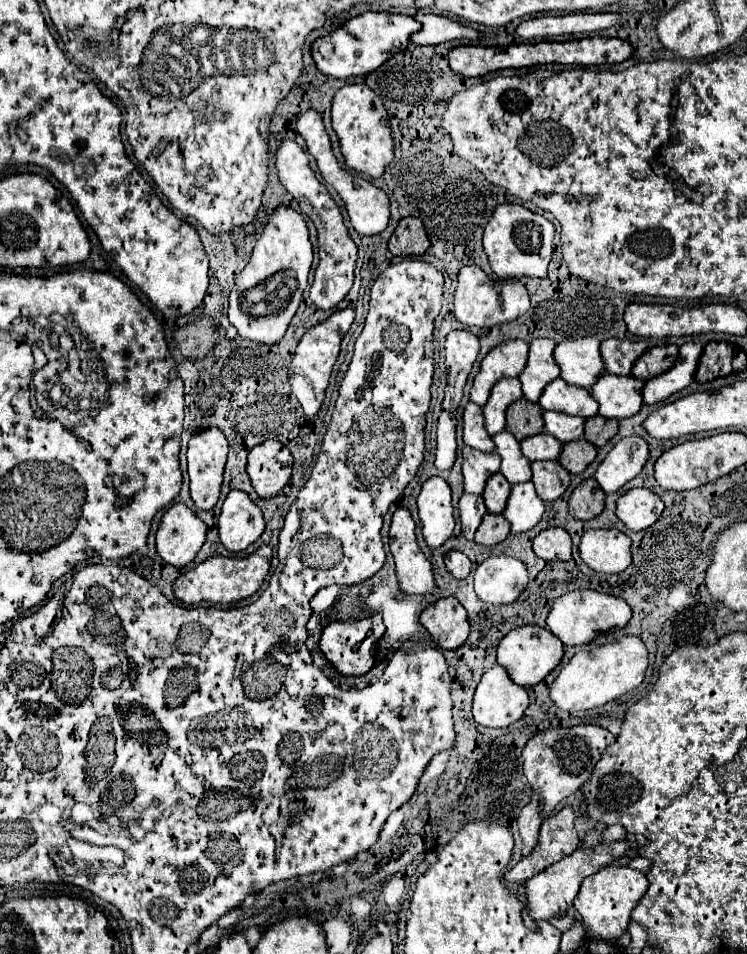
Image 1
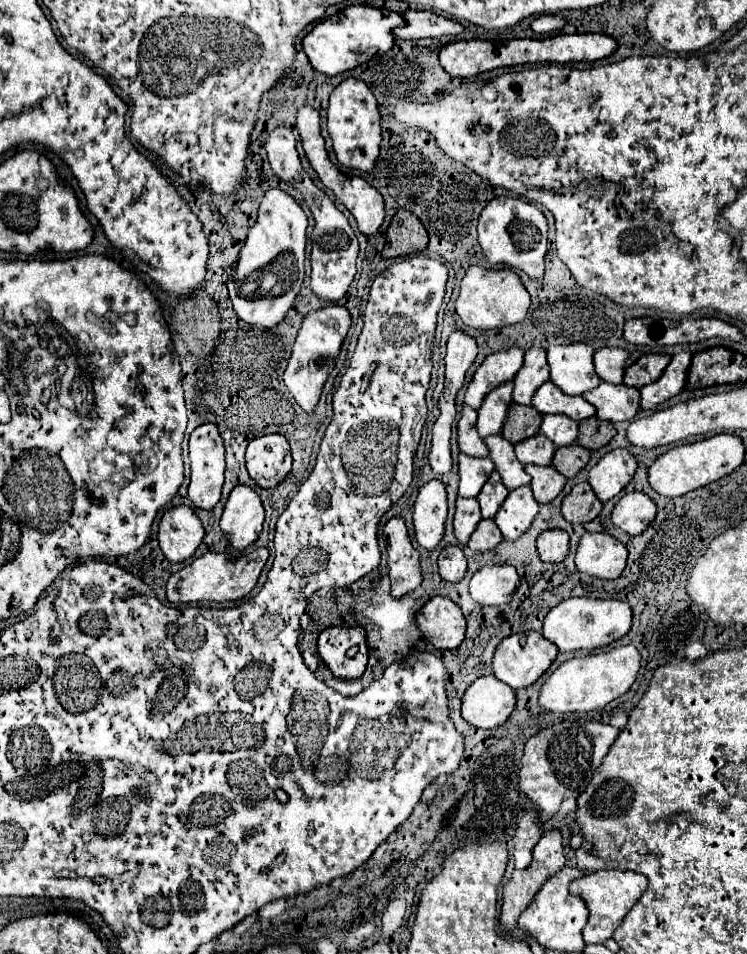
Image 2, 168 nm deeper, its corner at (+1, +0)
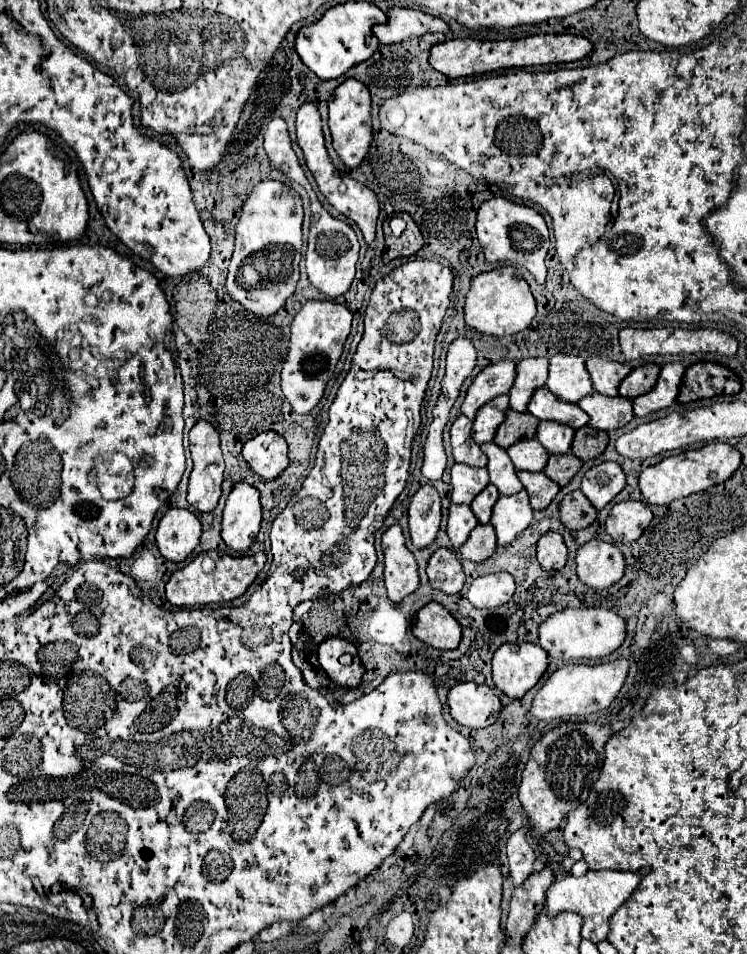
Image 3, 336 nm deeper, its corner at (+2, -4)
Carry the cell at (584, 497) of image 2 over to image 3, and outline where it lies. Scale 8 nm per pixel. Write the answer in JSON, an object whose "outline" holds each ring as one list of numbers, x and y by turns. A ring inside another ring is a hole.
{"outline":[[574,490,564,496,560,502,560,520,568,530,584,530,598,516,598,510,592,502,582,494,582,490]]}

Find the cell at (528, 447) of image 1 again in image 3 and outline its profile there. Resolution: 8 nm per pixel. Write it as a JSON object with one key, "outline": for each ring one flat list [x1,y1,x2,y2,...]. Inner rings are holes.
{"outline":[[536,438,516,442,514,446,508,448,508,456,516,466,516,470,538,472,538,470,544,470,548,462,548,452]]}

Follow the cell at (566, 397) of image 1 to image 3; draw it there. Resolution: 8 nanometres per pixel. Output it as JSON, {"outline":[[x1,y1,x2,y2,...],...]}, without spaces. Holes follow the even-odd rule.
{"outline":[[538,388,528,404,528,412,534,414,538,420,556,420,572,428,586,426,590,416,572,402,564,402,556,398,548,388]]}

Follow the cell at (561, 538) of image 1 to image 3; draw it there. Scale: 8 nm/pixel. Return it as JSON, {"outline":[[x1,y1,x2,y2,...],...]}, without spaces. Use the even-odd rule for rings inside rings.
{"outline":[[548,532,538,540,538,554,540,566,544,570,560,570,566,564,566,546,558,532]]}

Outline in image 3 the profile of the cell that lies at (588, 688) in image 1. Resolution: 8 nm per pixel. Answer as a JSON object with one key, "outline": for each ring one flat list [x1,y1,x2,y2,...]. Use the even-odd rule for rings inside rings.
{"outline":[[618,658,606,664,594,664,594,666,566,664,548,676,544,686,534,696,530,712,538,720,554,720,562,716,586,716,602,708,608,708,612,700,616,698,616,694,620,692,620,688,624,686,628,670,630,670,630,662,626,658]]}

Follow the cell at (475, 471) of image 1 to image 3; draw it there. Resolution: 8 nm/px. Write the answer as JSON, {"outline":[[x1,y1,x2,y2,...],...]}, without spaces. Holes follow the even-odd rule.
{"outline":[[468,464,452,466,452,502,456,504,472,504,472,500,482,492,488,484,488,470,474,468]]}

